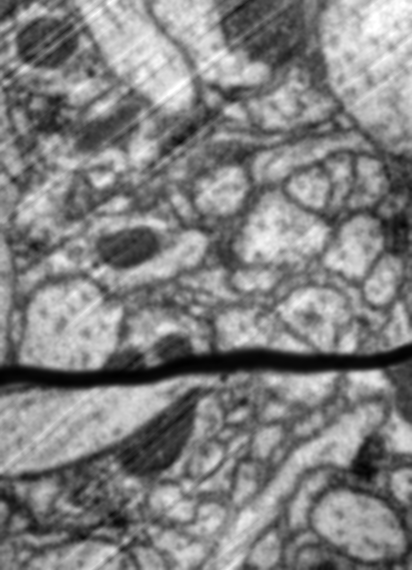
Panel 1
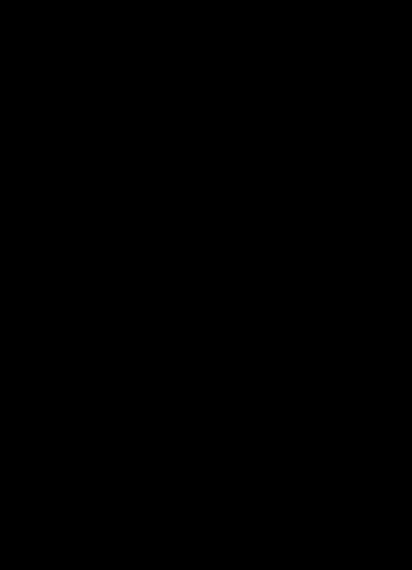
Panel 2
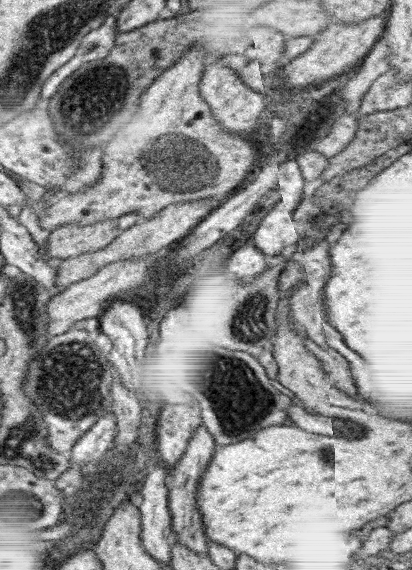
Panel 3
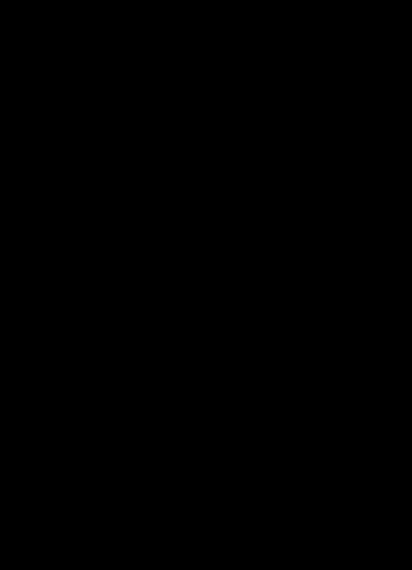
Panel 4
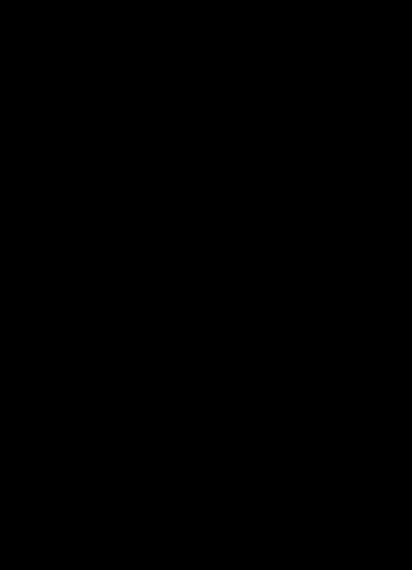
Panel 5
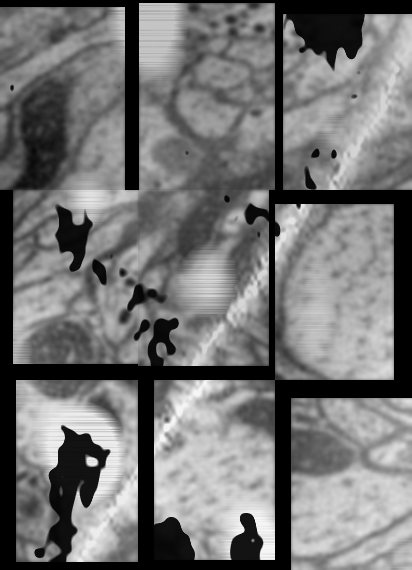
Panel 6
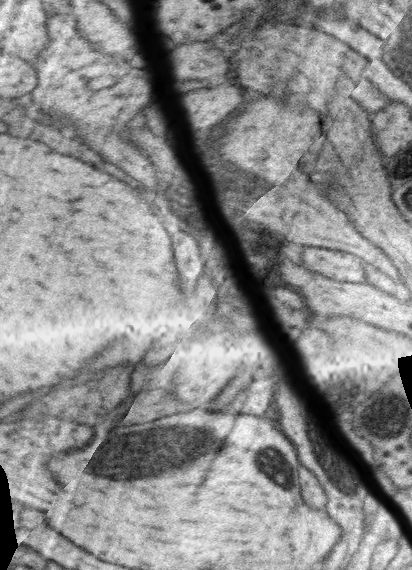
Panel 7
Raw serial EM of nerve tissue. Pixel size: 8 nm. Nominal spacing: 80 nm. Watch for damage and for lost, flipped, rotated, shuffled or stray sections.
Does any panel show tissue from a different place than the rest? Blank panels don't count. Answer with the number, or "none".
1

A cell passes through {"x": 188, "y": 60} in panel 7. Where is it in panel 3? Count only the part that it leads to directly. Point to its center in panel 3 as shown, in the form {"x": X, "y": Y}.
{"x": 262, "y": 45}

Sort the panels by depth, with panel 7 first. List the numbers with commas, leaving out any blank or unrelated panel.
7, 6, 3

